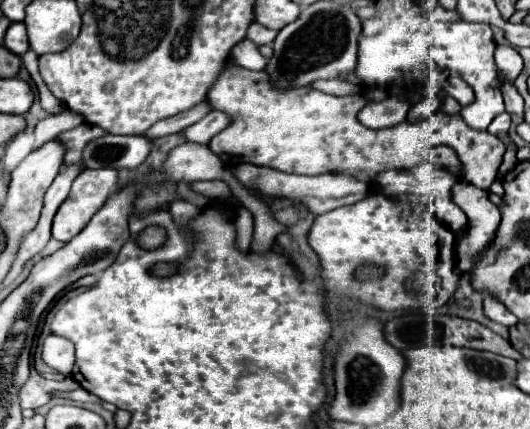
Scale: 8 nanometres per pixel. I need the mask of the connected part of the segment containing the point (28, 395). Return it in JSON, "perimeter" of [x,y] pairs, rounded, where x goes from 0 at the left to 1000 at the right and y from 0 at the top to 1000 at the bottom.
{"perimeter":[[[60,862],[53,890],[38,909],[38,937],[42,937],[42,951],[68,956],[94,932],[94,914],[102,914],[102,909],[143,909],[143,904],[147,900],[143,900],[143,886],[136,886],[136,876],[125,876],[117,890],[106,890],[106,886],[87,886],[68,862]]]}

